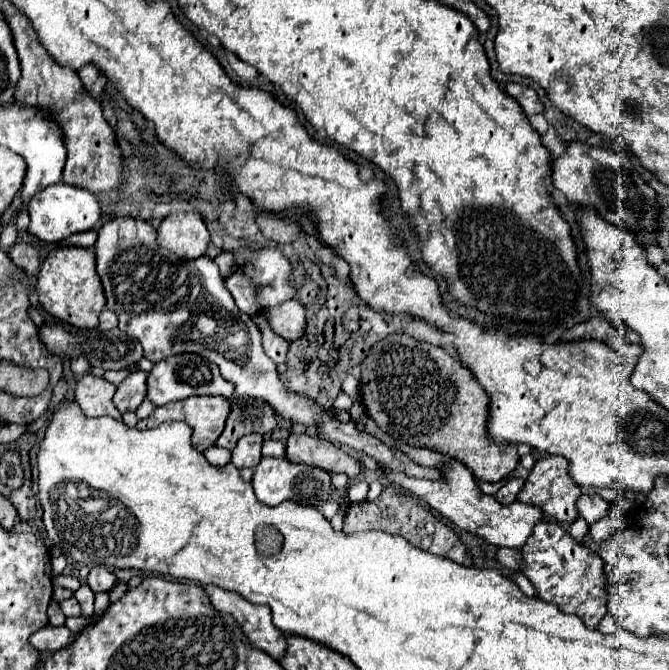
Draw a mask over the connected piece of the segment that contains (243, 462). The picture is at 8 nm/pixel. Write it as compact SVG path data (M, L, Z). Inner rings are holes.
M247 434L239 438L235 450L233 450L233 464L237 468L255 468L261 460L261 434Z

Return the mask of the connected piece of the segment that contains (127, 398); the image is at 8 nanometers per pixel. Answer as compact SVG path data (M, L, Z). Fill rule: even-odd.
M135 370L117 386L113 402L115 402L117 410L121 410L121 414L135 412L139 408L139 404L145 400L145 394L147 394L145 378L147 378L147 374L143 370Z

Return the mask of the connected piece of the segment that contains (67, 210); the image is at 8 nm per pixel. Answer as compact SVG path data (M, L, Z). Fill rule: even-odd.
M57 182L53 186L47 186L47 188L39 190L29 200L27 208L29 208L27 232L33 234L35 238L47 242L47 244L57 244L61 240L69 238L71 234L91 230L101 218L101 206L99 206L97 198L91 192L87 192L87 190L69 186L65 182Z

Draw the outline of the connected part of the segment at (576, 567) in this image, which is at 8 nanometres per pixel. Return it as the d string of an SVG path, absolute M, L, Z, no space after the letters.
M539 522L527 540L527 546L521 546L519 552L521 572L537 590L537 598L557 604L557 608L565 614L579 616L589 629L598 626L607 614L607 594L603 590L603 560L597 552L583 542L575 542L575 538L571 538L571 534L567 534L557 522Z

